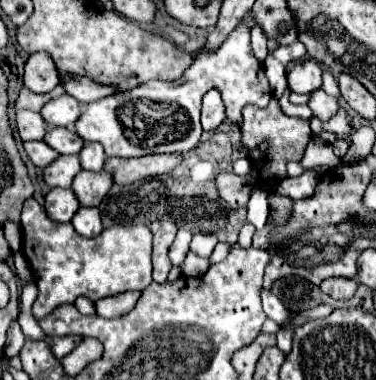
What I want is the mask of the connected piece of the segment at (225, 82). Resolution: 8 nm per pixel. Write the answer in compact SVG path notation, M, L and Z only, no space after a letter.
M240 23L218 49L206 51L206 55L198 55L198 59L194 59L194 63L186 69L184 77L176 81L142 83L132 91L122 91L88 103L74 129L84 141L102 143L106 157L186 153L200 141L202 95L212 87L220 89L226 103L226 115L236 125L242 121L244 105L252 103L266 107L266 103L272 99L264 67L252 53L250 27L246 23Z

